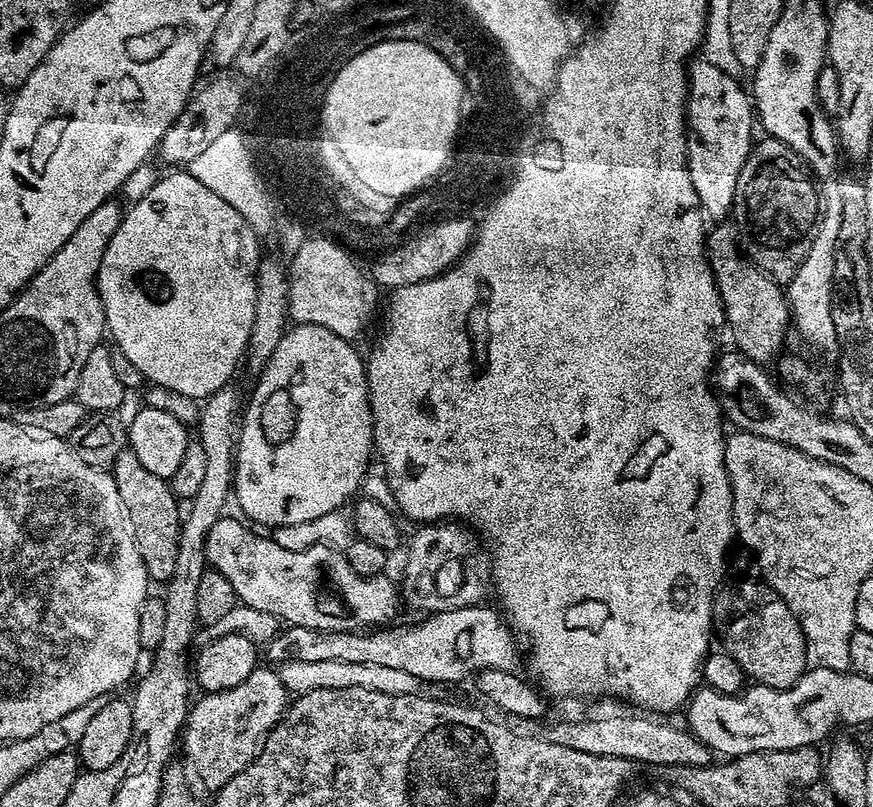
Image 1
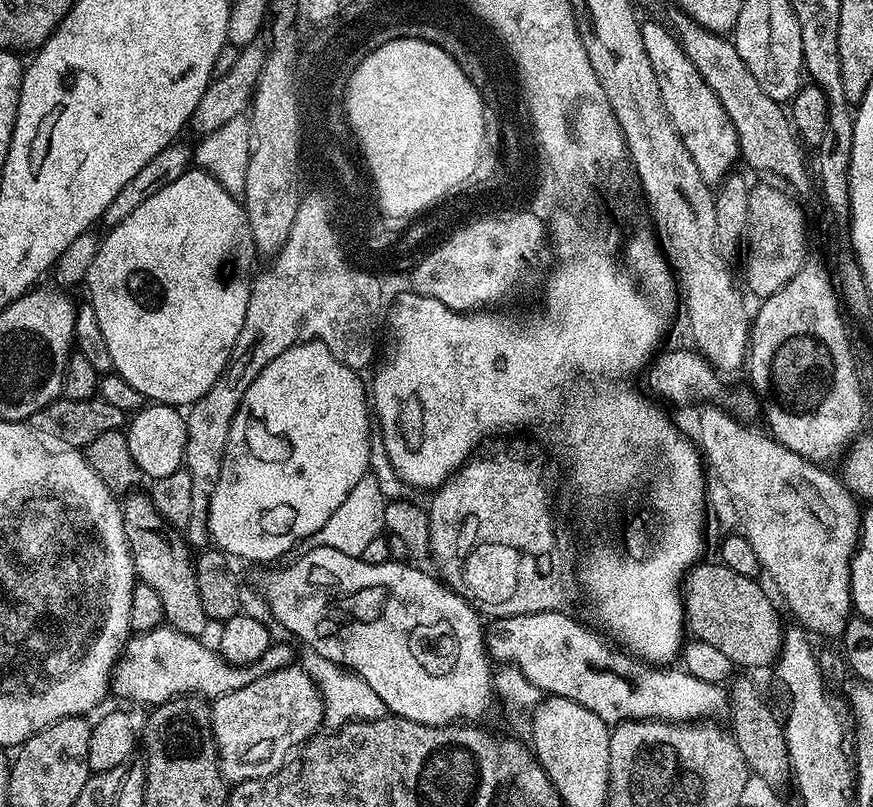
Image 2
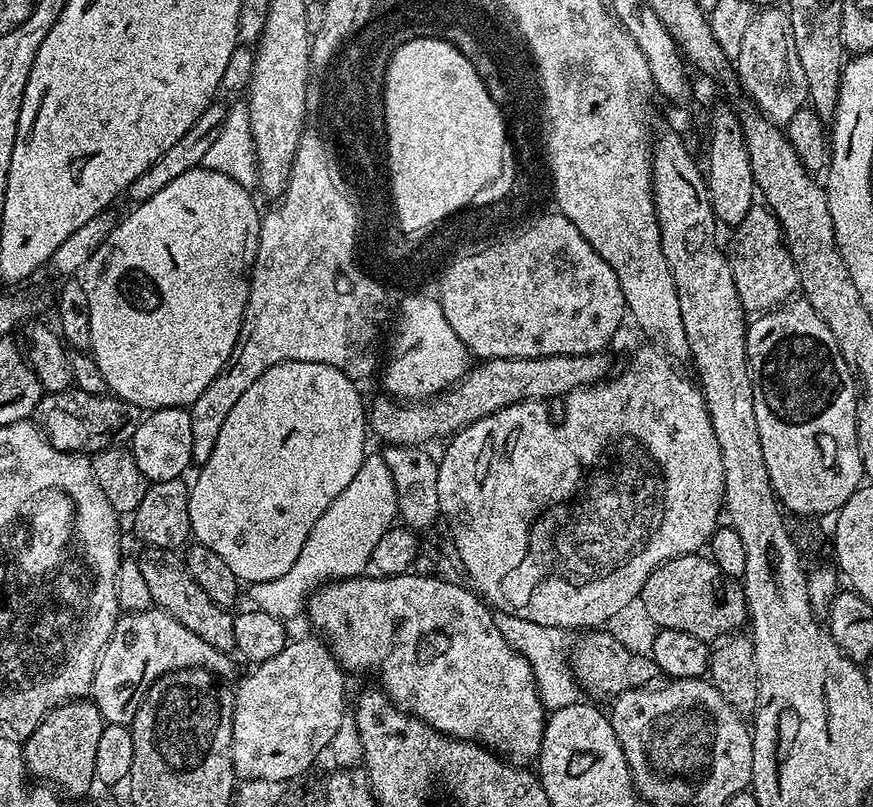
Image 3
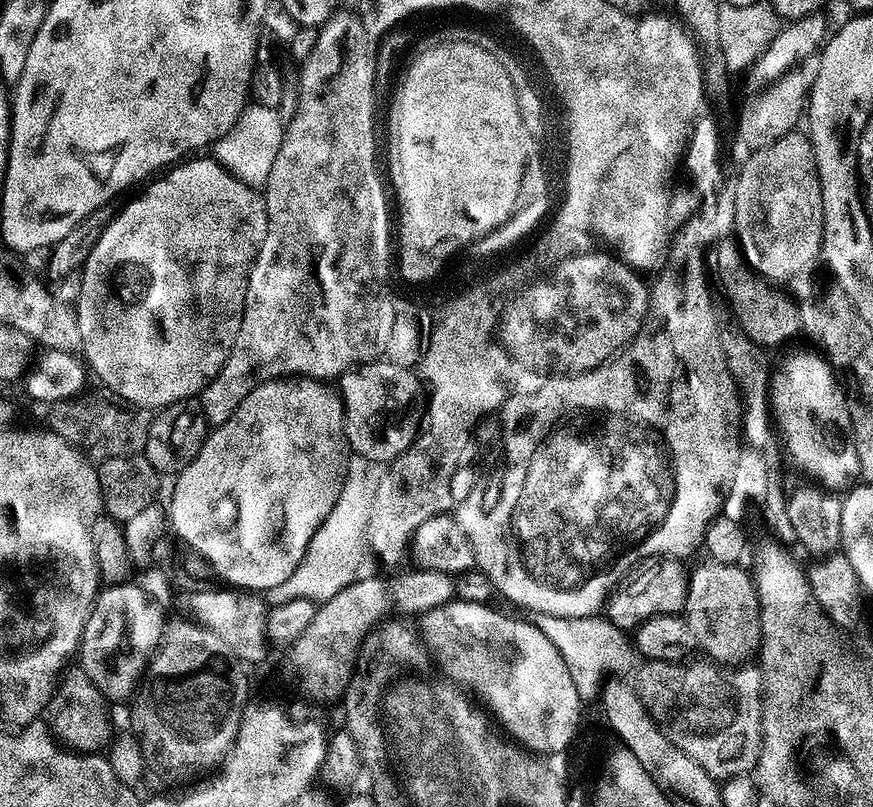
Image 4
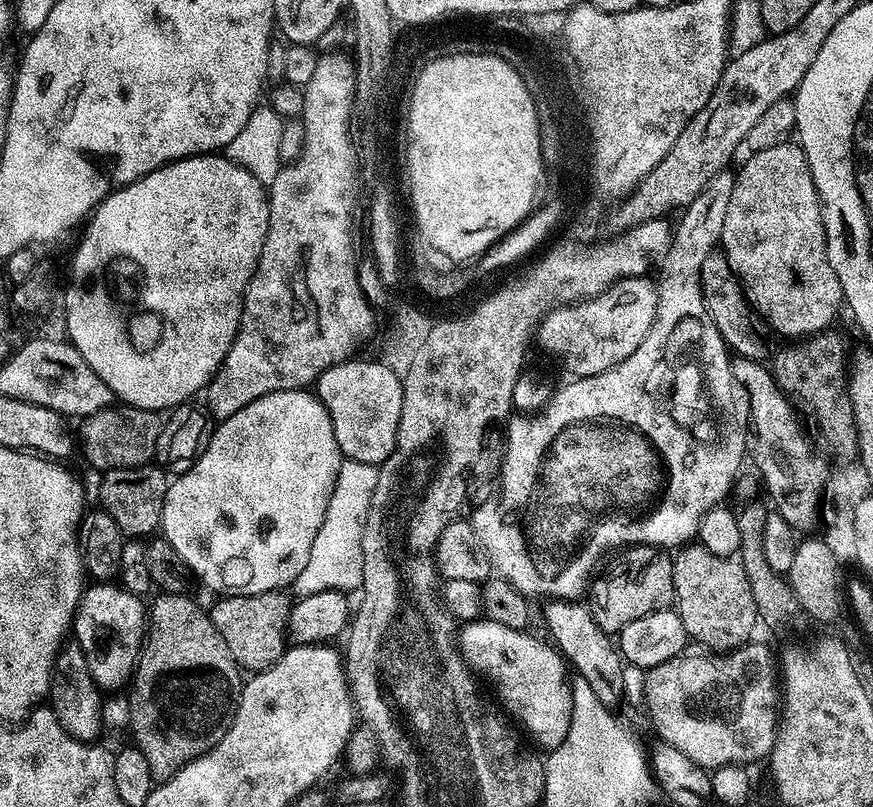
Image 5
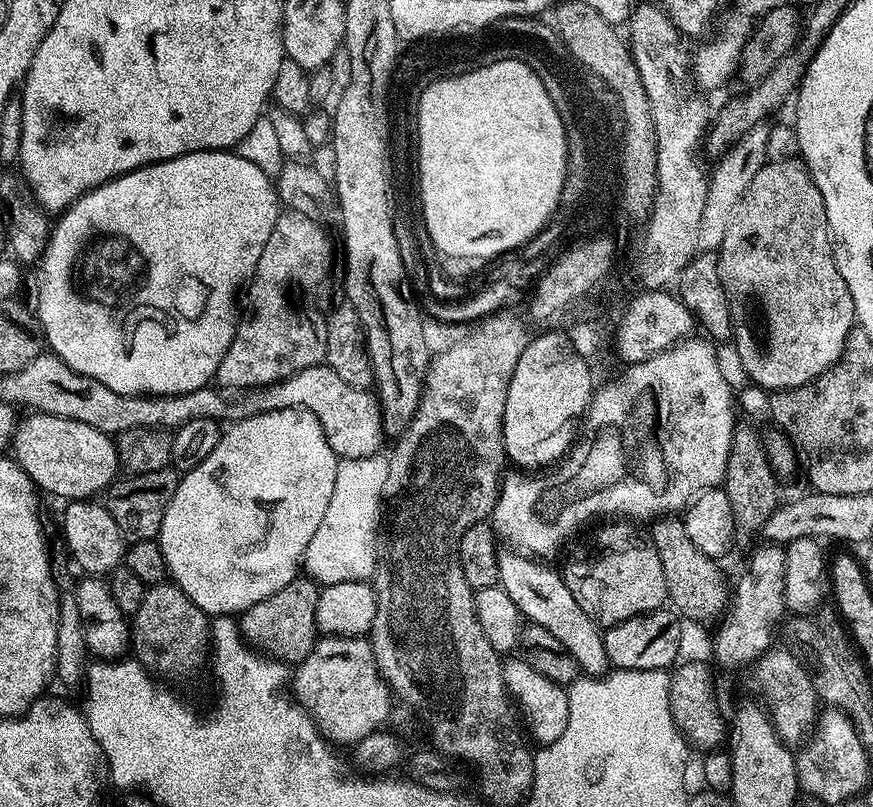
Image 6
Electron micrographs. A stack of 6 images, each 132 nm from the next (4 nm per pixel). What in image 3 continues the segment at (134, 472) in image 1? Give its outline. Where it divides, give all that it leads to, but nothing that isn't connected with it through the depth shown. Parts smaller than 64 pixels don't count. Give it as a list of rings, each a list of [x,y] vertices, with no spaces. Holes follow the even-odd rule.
[[[145,547],[144,553],[138,556],[140,569],[146,578],[146,586],[150,589],[150,598],[153,605],[166,614],[170,614],[186,630],[198,634],[202,642],[210,642],[219,652],[231,653],[236,647],[234,630],[232,629],[233,613],[227,607],[220,607],[206,596],[204,590],[194,580],[191,573],[177,553],[170,548]]]

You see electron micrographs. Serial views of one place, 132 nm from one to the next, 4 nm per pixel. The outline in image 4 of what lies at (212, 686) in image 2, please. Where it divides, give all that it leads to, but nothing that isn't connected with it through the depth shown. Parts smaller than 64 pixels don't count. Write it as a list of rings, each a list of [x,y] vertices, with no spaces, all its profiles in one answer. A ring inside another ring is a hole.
[[[135,582],[105,587],[84,627],[78,649],[78,664],[94,682],[105,701],[127,701],[135,693],[153,652],[166,635],[164,608],[151,600]]]

